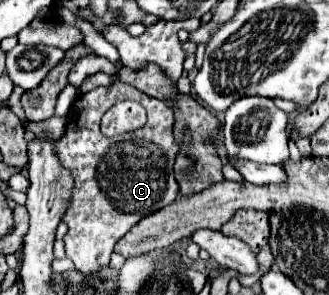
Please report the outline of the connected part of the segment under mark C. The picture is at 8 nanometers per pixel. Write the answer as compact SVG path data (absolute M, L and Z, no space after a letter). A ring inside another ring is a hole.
M112 74L110 86L94 88L74 100L68 112L66 132L54 142L54 148L60 164L74 176L74 188L70 190L70 200L62 216L62 222L68 226L64 244L66 256L84 276L108 266L116 242L138 224L138 220L176 200L178 184L172 166L178 146L172 136L172 124L174 114L168 106L134 86L124 84L118 74ZM120 100L142 100L142 106L148 112L148 122L136 132L106 138L100 132L100 118Z

